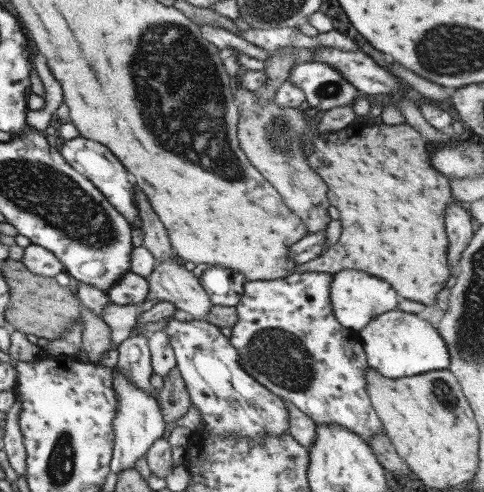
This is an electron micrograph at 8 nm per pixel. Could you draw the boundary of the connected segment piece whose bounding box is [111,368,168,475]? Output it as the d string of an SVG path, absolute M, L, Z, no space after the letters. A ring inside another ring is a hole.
M114 368L113 389L117 394L116 414L114 415L113 431L115 443L111 458L111 471L117 475L122 470L134 468L136 460L147 456L148 449L158 437L167 435L168 428L154 394L148 394L138 388L122 371Z

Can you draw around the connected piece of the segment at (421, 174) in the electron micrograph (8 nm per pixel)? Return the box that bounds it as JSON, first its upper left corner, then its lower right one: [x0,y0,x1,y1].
[293,122,454,306]

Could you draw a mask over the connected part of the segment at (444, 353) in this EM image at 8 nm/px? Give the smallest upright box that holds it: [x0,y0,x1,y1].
[359,308,450,378]

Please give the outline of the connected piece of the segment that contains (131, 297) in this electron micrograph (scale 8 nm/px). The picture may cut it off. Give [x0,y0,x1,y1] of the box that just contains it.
[106,271,150,305]

